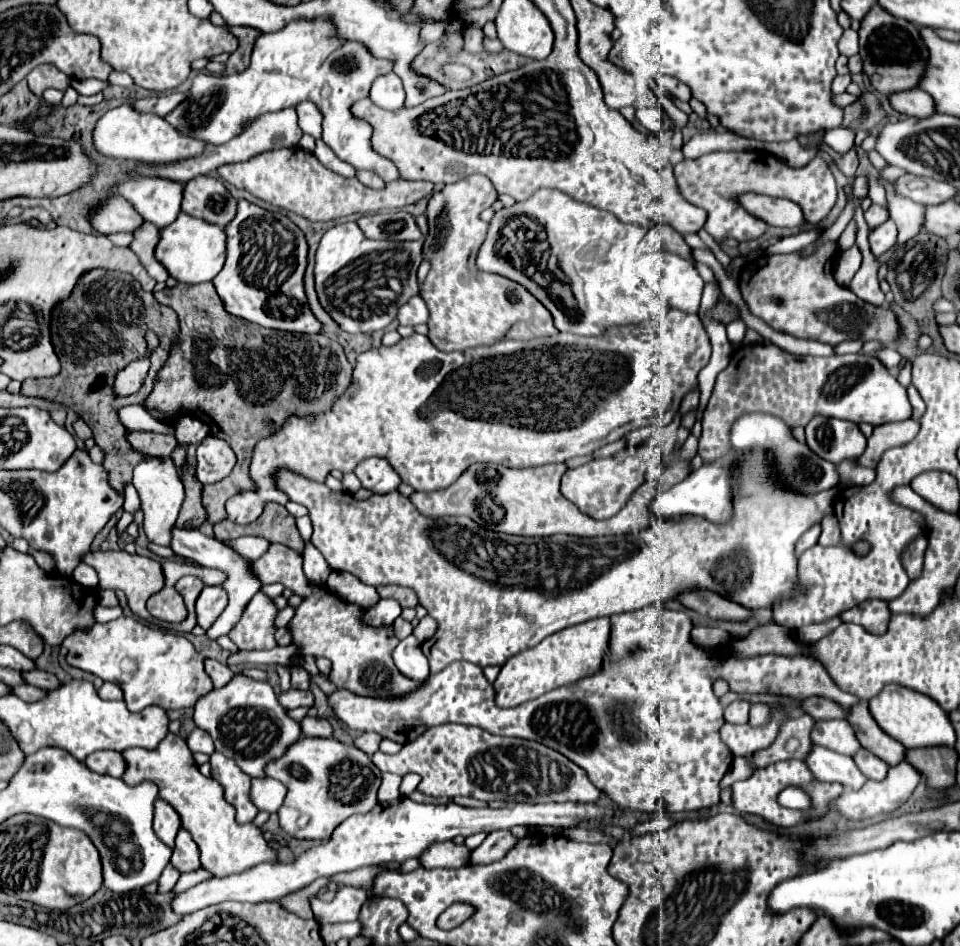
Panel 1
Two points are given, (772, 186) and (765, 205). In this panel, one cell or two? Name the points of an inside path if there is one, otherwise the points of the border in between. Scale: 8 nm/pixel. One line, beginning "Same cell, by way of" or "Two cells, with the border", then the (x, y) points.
Two cells, with the border (740, 196), (746, 193), (764, 194), (767, 196), (772, 196), (773, 198), (784, 198), (787, 200), (792, 200), (793, 202), (795, 202), (795, 204)

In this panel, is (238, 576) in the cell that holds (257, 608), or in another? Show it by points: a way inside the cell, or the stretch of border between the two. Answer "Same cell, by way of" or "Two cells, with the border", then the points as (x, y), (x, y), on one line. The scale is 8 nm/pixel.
Two cells, with the border (228, 636), (229, 632), (232, 632), (233, 628), (239, 623), (251, 598), (260, 591)

